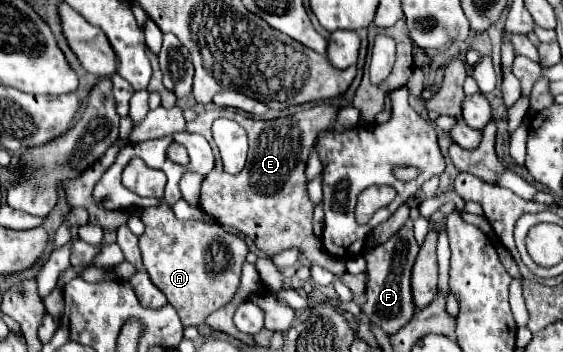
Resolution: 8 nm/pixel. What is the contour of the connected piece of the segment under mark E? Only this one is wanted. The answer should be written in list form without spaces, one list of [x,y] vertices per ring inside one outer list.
[[[312,105],[288,117],[278,117],[270,121],[260,121],[252,117],[242,117],[242,113],[234,113],[240,125],[244,125],[250,139],[250,153],[242,173],[235,175],[224,173],[220,153],[214,143],[211,127],[214,119],[226,117],[226,109],[214,109],[200,113],[194,121],[188,123],[188,131],[204,135],[214,151],[216,165],[208,177],[204,177],[202,193],[200,193],[200,209],[210,215],[214,221],[230,227],[244,237],[250,237],[256,247],[266,253],[268,259],[260,259],[256,263],[256,271],[264,287],[272,293],[282,289],[282,275],[272,263],[272,257],[284,249],[300,249],[300,253],[312,263],[320,265],[334,275],[340,276],[346,271],[345,261],[332,257],[322,249],[322,241],[314,237],[312,203],[308,199],[306,189],[306,159],[314,147],[314,141],[320,131],[328,129],[338,115],[338,107],[334,105]]]

